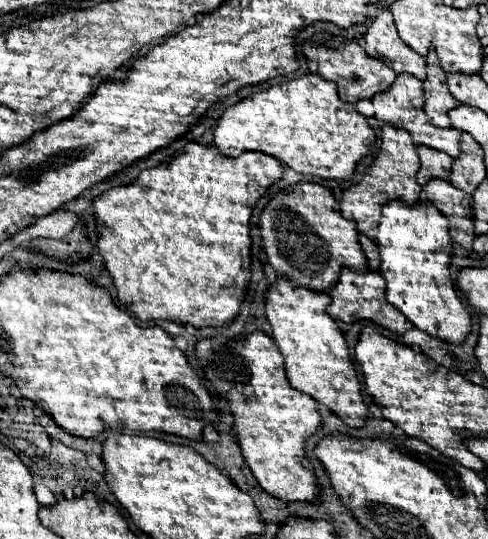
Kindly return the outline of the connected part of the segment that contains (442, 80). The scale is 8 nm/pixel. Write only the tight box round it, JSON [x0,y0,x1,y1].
[425,65,459,127]

